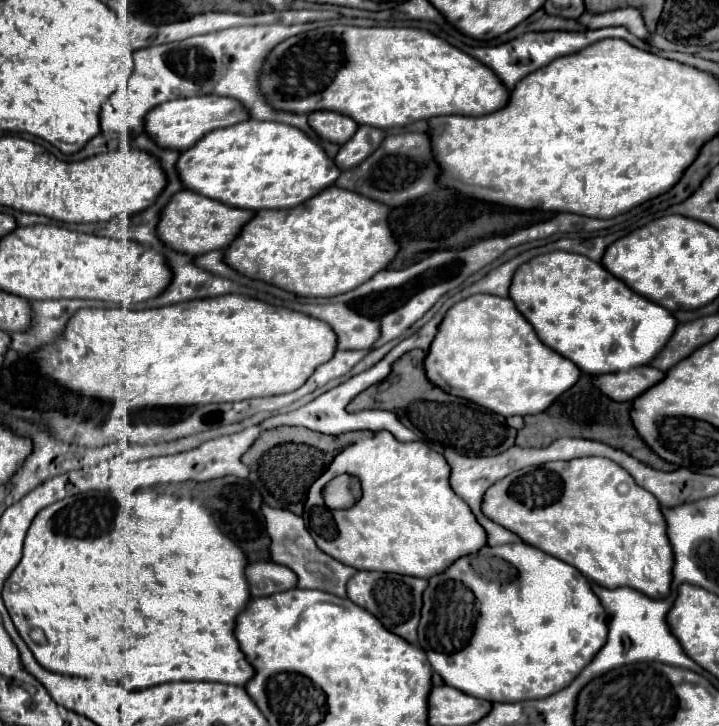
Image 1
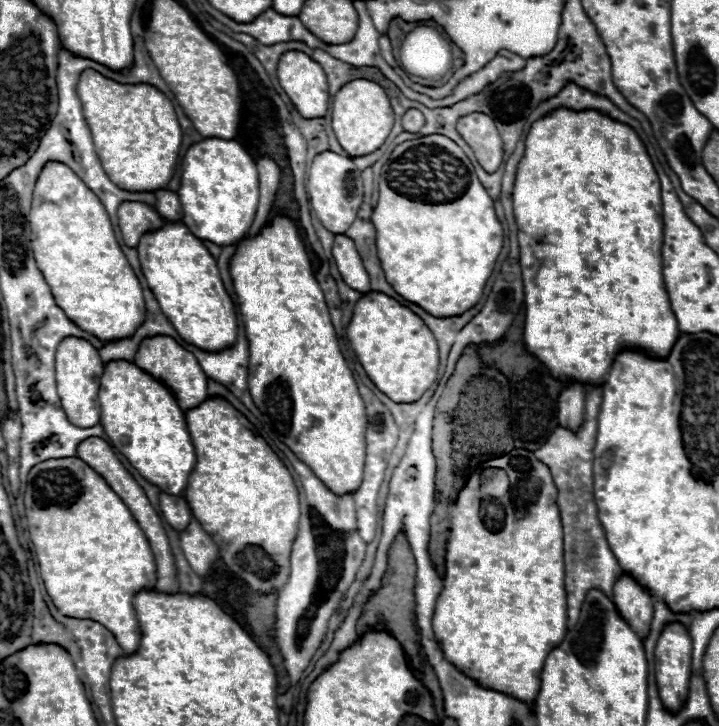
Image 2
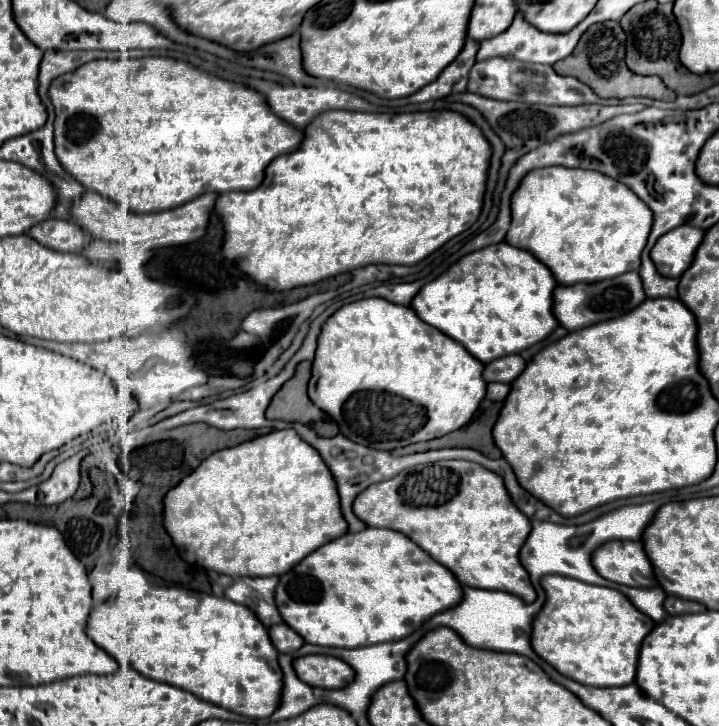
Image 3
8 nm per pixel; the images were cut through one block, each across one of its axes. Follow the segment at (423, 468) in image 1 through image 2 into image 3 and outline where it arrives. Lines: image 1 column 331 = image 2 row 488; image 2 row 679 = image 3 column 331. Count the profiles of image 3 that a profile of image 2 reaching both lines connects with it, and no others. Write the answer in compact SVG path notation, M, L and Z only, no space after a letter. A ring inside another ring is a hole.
M292 428L274 430L256 440L208 456L190 476L186 476L186 480L166 494L164 526L186 562L234 578L278 576L286 572L286 568L298 564L302 556L314 552L314 548L348 532L330 468L320 452L302 440Z

